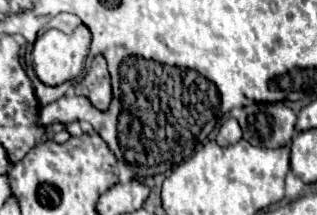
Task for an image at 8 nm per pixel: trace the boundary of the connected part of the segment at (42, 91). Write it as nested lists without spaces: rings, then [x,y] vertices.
[[[28,76],[28,78],[32,80],[32,86],[34,86],[34,92],[36,92],[36,98],[38,98],[40,106],[46,106],[46,104],[62,98],[62,96],[66,94],[66,90],[72,86],[72,84],[68,84],[68,82],[64,82],[64,84],[60,84],[60,86],[46,86],[46,84],[42,84],[36,76]]]

